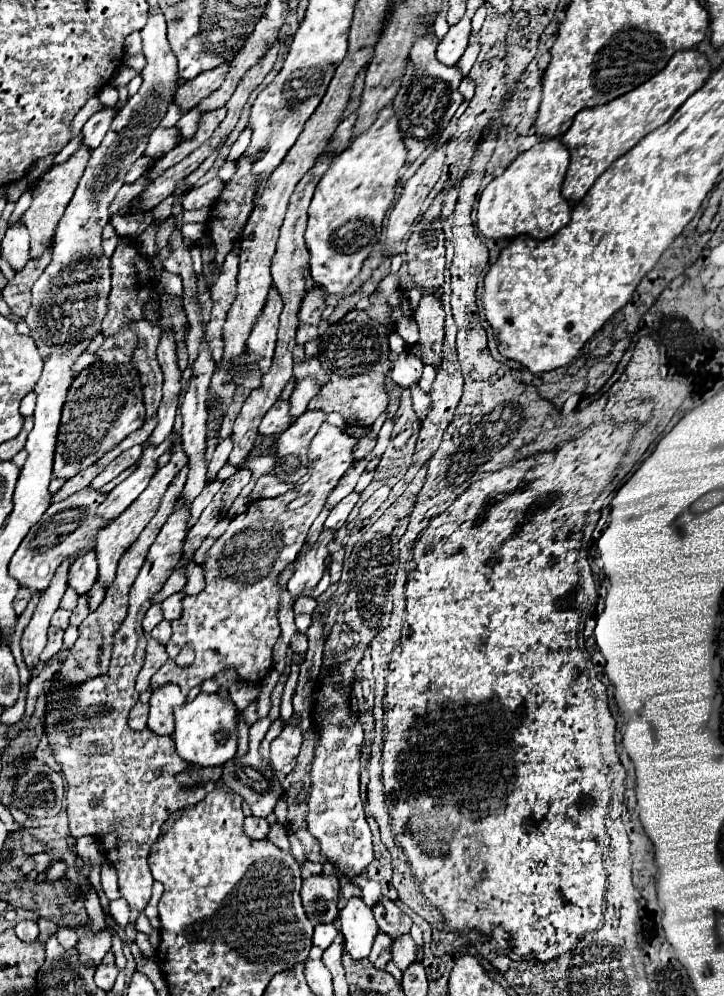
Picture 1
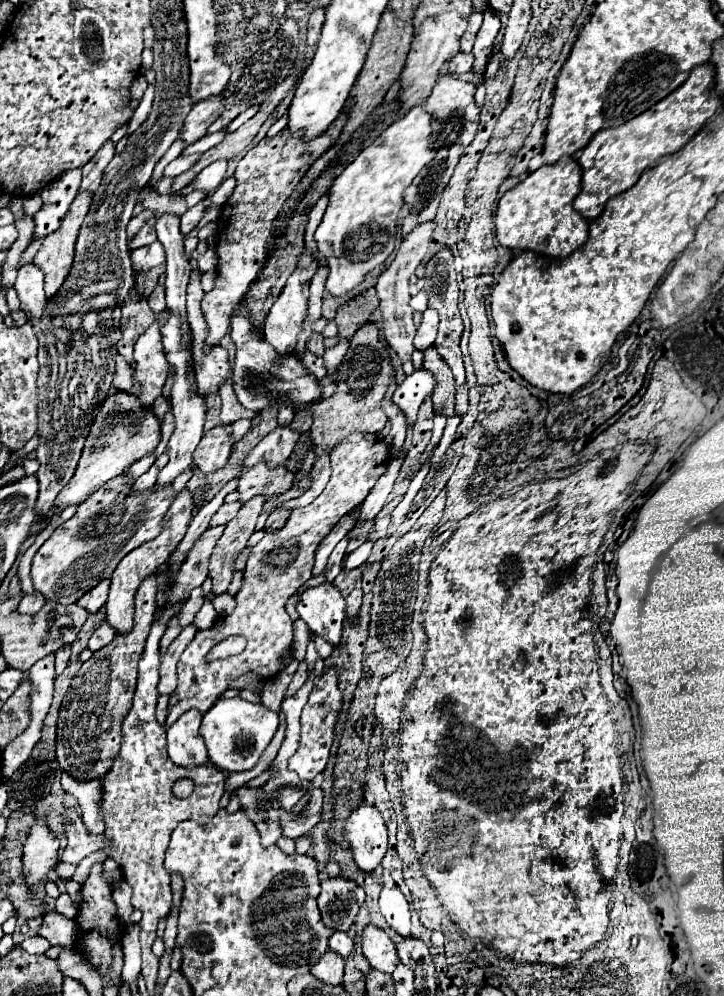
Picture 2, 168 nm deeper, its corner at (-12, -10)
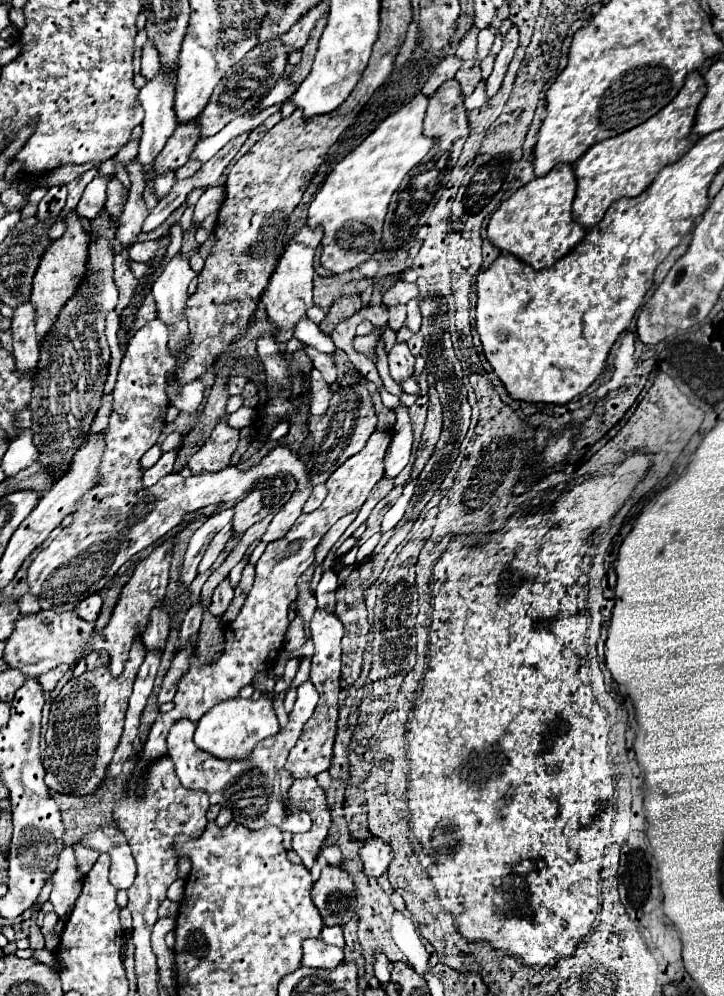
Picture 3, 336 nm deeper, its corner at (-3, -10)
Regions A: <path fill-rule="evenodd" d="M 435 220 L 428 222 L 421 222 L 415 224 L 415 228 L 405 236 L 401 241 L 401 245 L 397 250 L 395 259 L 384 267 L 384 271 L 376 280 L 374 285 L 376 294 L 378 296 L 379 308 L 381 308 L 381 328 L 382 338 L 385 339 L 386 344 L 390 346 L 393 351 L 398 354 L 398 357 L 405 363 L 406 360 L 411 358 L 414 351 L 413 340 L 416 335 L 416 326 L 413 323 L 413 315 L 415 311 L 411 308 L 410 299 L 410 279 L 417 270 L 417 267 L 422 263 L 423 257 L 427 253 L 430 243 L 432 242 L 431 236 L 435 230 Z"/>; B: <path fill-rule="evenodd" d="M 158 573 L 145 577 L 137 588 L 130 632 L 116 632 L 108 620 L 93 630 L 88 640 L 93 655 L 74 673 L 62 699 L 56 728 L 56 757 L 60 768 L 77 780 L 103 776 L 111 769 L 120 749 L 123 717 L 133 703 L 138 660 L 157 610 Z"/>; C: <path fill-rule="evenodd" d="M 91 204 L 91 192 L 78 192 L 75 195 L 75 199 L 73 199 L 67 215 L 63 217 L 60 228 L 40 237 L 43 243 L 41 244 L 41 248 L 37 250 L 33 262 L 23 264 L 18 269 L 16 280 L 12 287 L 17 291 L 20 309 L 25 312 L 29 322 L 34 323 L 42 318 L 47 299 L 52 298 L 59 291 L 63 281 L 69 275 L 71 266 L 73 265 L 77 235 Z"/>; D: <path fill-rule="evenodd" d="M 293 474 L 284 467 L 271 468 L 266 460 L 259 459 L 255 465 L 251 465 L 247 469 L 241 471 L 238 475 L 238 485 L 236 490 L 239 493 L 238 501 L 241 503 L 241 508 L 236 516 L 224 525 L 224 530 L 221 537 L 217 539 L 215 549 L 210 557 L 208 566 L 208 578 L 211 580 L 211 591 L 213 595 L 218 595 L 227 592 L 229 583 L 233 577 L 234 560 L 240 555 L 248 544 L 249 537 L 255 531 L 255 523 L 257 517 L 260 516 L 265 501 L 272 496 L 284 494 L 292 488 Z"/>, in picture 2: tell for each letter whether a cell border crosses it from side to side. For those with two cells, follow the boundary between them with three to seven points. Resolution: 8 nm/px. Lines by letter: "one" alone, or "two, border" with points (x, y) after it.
A: one
B: two, border (116, 632), (109, 643), (93, 651)
C: two, border (33, 261), (41, 270), (43, 290), (48, 298)
D: two, border (266, 499), (262, 495), (255, 494), (241, 505)

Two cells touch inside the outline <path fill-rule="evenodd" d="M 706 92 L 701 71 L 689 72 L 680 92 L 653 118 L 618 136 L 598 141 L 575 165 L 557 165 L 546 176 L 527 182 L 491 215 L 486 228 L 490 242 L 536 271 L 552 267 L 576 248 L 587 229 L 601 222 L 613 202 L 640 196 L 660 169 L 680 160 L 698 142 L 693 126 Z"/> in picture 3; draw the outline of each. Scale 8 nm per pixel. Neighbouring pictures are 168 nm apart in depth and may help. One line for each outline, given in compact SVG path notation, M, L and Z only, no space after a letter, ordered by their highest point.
M701 71L689 72L683 88L653 118L613 138L598 141L573 165L577 179L572 217L585 229L592 229L604 218L606 209L622 198L636 198L648 190L660 169L674 164L698 142L693 126L700 102L706 96Z
M570 164L552 167L546 176L527 182L491 215L486 228L490 242L501 252L513 254L536 271L552 267L557 260L572 252L587 233L587 229L572 217L576 189L575 170Z

